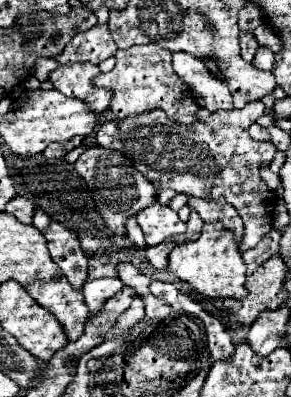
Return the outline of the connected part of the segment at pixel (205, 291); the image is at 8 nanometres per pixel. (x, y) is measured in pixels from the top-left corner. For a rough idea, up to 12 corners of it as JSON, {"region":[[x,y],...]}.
{"region":[[221,225],[169,253],[203,297],[243,299],[245,263]]}

